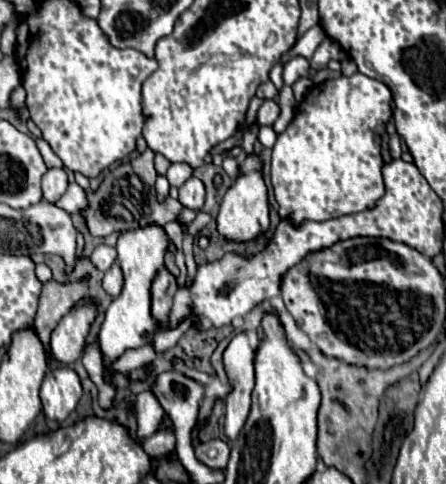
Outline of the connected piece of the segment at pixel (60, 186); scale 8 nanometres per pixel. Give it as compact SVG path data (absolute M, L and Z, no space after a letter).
M48 169L42 177L42 189L46 201L58 201L68 187L68 175L64 169Z

